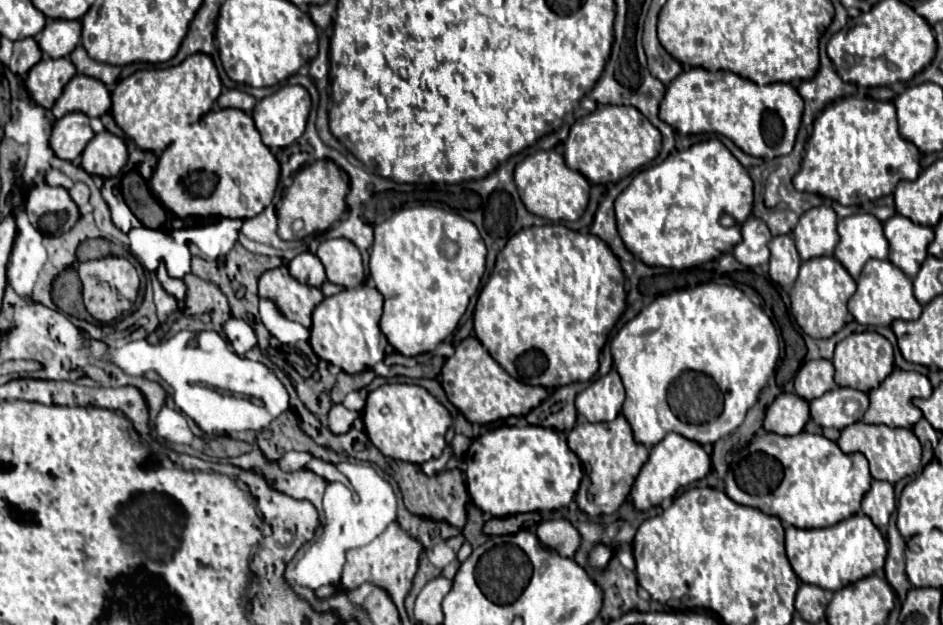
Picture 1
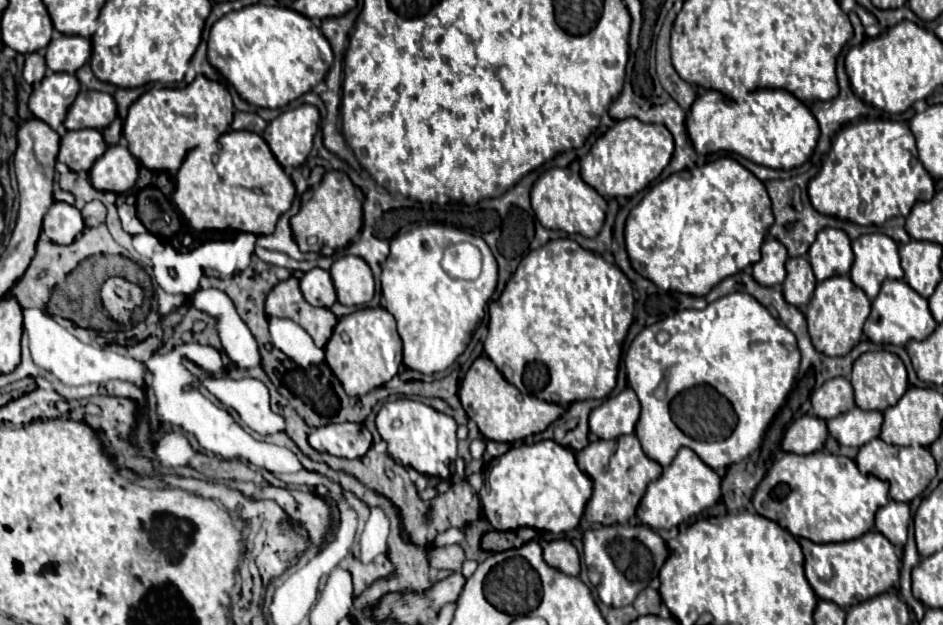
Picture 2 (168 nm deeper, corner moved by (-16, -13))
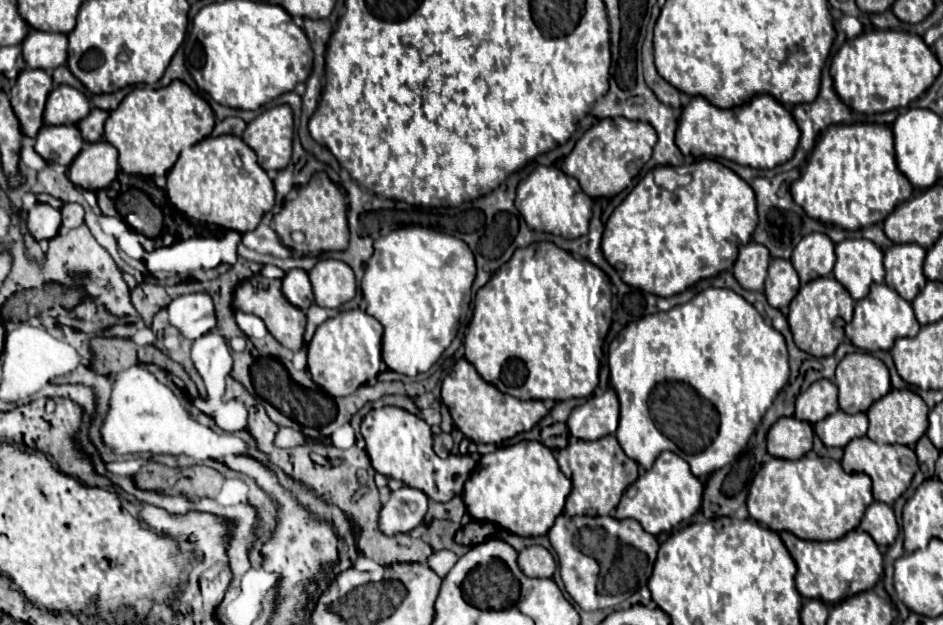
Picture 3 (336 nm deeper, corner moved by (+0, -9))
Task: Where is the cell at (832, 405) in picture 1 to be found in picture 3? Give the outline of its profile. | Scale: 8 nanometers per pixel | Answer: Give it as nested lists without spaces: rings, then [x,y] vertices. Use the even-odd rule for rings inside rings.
[[[838,410],[816,422],[814,430],[826,448],[844,448],[850,440],[866,436],[868,418],[866,414],[846,414]]]

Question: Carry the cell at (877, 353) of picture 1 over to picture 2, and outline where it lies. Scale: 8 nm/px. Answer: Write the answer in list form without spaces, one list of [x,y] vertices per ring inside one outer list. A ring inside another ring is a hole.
[[[876,350],[876,352],[864,352],[854,362],[850,382],[852,382],[852,388],[854,388],[856,404],[862,410],[884,412],[888,406],[894,406],[902,398],[904,390],[908,388],[908,374],[906,374],[904,362],[896,354],[892,354],[888,350]]]

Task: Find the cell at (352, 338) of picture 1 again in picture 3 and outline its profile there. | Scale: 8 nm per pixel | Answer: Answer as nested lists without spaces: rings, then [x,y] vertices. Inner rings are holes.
[[[362,310],[340,312],[336,318],[328,318],[318,326],[308,344],[308,372],[312,380],[330,396],[338,398],[352,394],[358,386],[366,384],[370,378],[376,378],[382,366],[382,332],[382,324]]]

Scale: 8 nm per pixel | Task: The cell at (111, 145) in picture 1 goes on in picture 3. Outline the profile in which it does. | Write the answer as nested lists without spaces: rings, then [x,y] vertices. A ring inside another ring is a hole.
[[[106,140],[84,144],[82,152],[68,166],[68,178],[84,190],[102,190],[118,174],[118,152]]]

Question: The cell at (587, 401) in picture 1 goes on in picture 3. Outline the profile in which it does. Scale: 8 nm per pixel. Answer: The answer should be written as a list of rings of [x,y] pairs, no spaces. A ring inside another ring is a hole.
[[[614,390],[592,395],[568,418],[570,434],[580,440],[598,440],[618,428],[618,398]],[[596,400],[596,402],[594,402]]]

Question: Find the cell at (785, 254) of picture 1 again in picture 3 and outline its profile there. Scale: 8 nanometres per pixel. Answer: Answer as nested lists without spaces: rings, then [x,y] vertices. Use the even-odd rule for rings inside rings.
[[[774,258],[766,276],[766,300],[772,308],[786,310],[800,288],[798,274],[790,260]]]

